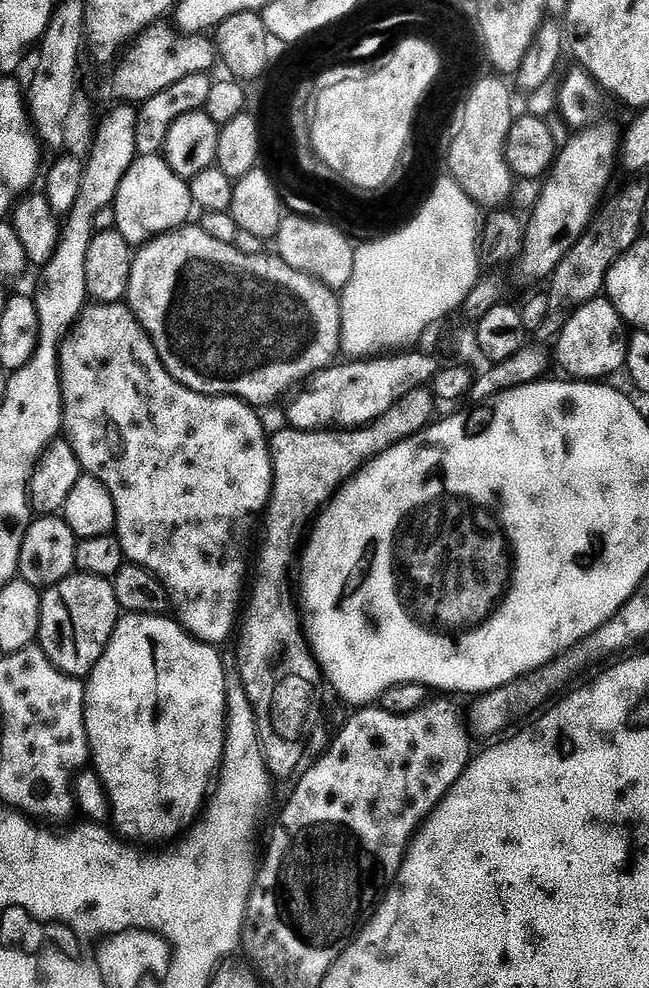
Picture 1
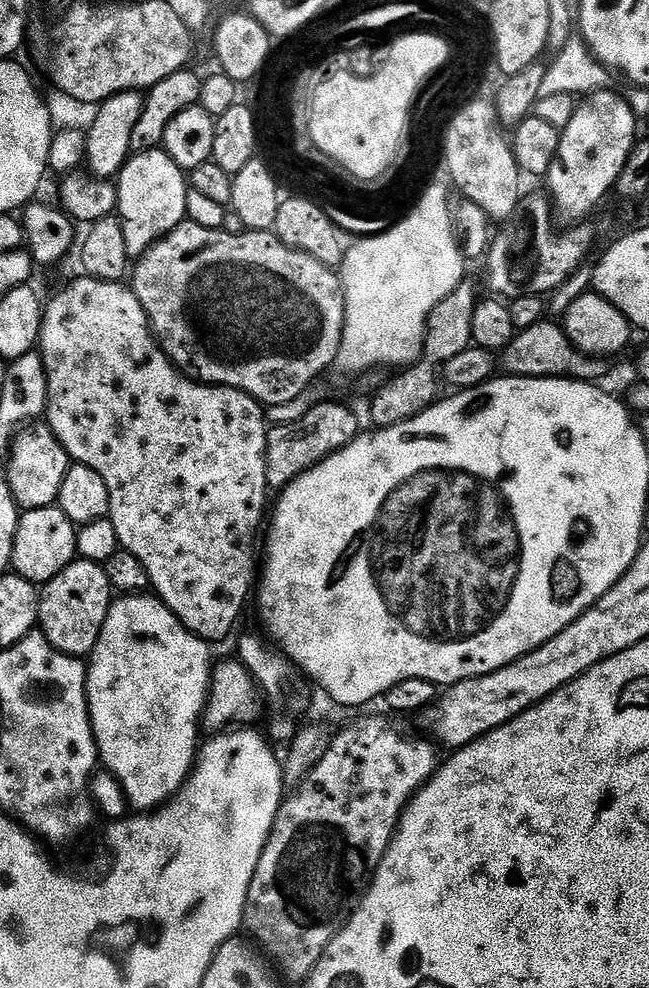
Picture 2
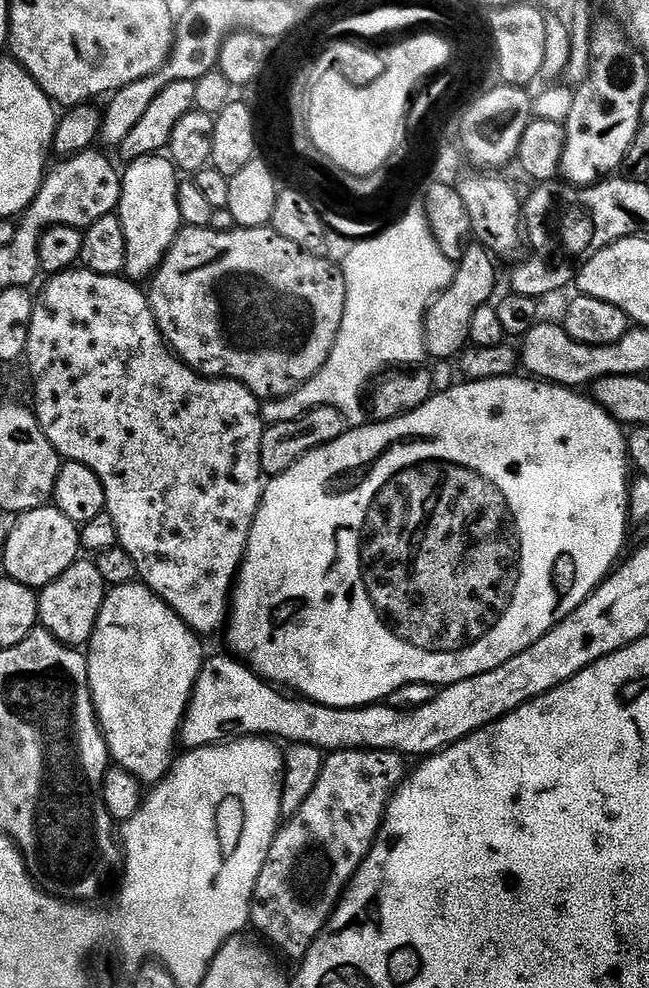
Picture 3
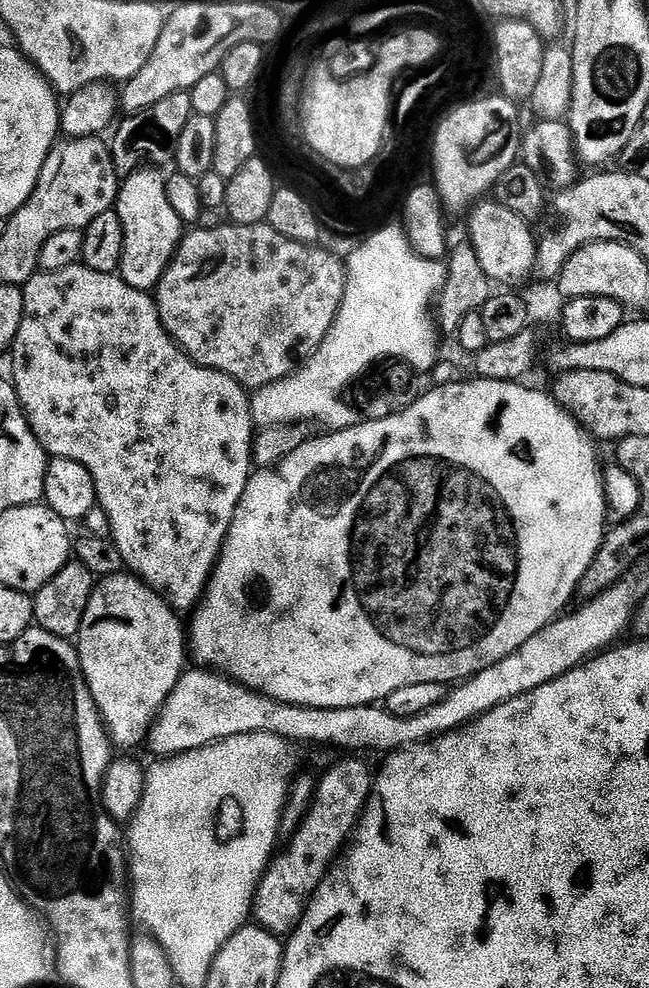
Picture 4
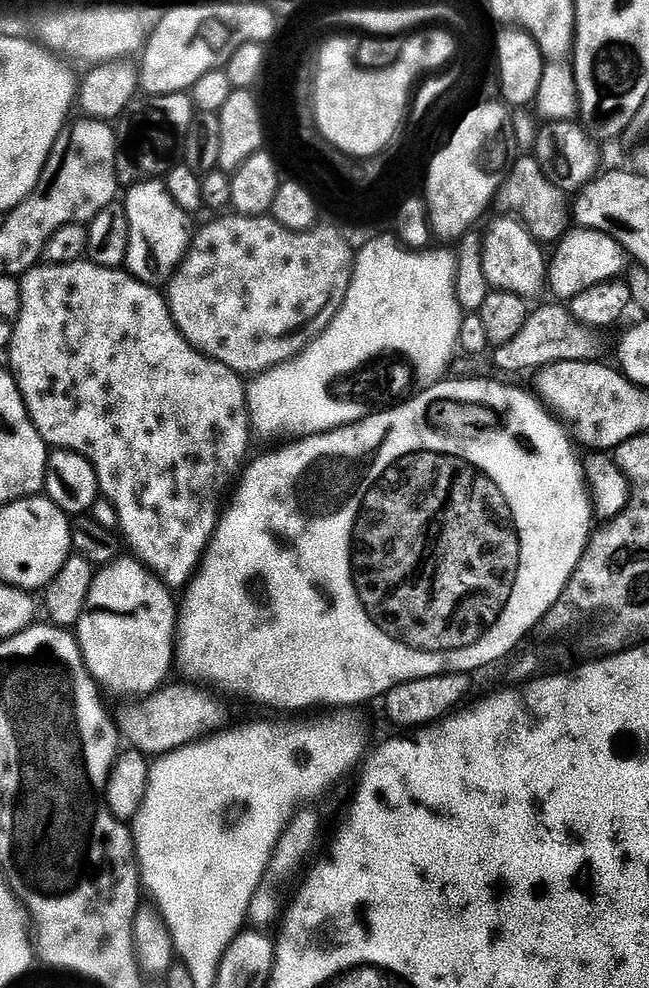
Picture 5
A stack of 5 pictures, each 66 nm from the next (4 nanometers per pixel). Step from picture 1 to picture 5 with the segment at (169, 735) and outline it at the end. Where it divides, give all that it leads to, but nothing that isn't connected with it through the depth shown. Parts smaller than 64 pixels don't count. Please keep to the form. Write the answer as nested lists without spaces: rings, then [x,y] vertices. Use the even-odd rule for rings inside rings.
[[[128,554],[110,561],[97,571],[90,594],[86,594],[86,606],[80,621],[74,626],[74,635],[80,644],[88,673],[101,689],[109,688],[112,692],[129,692],[136,696],[139,692],[151,694],[165,687],[168,671],[173,671],[176,654],[178,604],[175,599],[172,601],[172,596],[170,589],[150,569]]]

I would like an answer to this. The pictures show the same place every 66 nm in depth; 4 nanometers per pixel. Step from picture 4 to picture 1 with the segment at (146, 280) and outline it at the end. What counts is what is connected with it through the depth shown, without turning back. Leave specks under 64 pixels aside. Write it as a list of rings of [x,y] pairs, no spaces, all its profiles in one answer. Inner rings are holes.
[[[158,154],[139,155],[131,164],[125,178],[119,184],[118,194],[112,203],[114,210],[114,228],[122,234],[133,248],[141,247],[155,236],[163,235],[175,228],[183,227],[194,212],[195,204],[190,198],[188,183],[173,172],[168,162]]]

